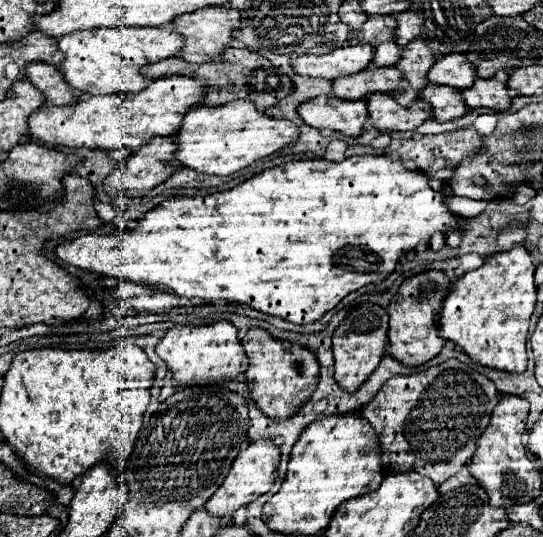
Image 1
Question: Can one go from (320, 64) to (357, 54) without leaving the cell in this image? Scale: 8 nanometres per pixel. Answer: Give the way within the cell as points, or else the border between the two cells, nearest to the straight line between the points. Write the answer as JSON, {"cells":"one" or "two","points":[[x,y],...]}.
{"cells":"one","points":[[337,58]]}

